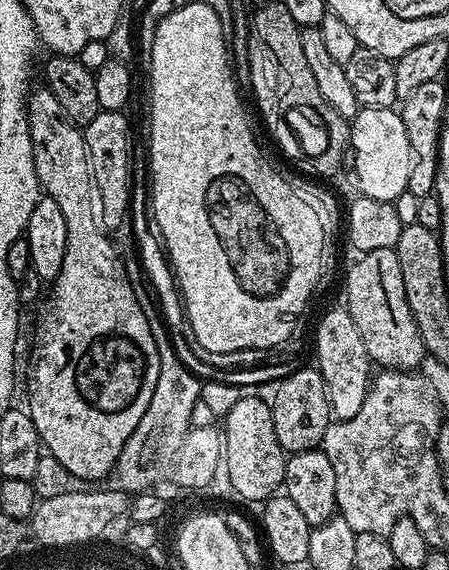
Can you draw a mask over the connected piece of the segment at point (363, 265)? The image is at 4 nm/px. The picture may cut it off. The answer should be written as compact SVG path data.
M376 248L376 252L368 252L355 259L346 274L344 306L355 321L371 363L387 370L413 371L421 367L423 358L427 357L426 345L416 328L412 308L408 308L404 276L400 276L400 260L396 252L394 249Z

